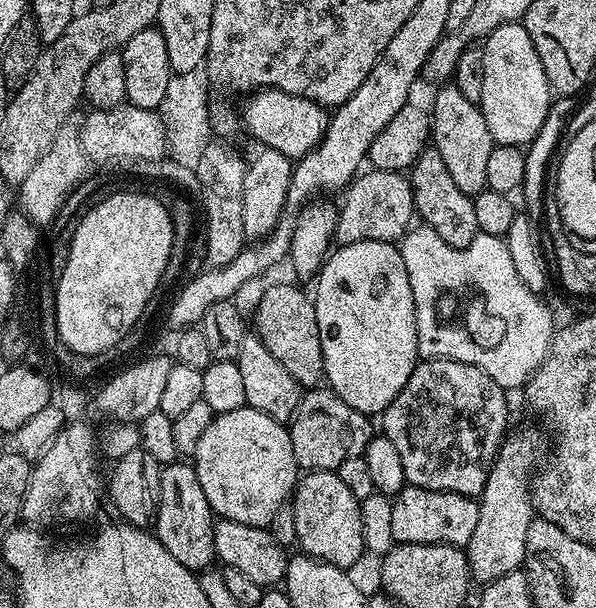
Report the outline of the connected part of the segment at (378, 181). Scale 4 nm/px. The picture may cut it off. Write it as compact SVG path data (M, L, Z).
M375 168L369 171L369 174L364 172L354 177L343 191L344 204L339 205L336 224L337 243L391 242L396 244L408 233L417 217L412 184L403 173Z

